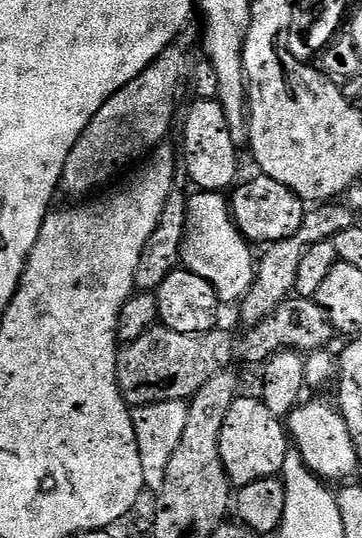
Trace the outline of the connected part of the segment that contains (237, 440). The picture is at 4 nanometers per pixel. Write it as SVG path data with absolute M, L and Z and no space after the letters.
M239 396L231 404L227 411L227 420L223 420L223 432L219 436L219 452L223 456L223 468L227 472L230 483L240 488L251 484L251 480L263 480L280 475L283 468L283 460L291 449L291 438L287 433L287 426L280 417L271 414L271 409L262 402L260 397L245 398Z

